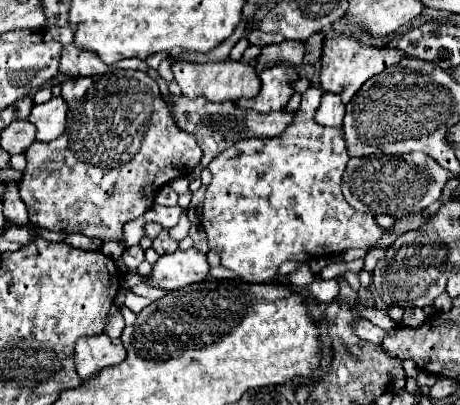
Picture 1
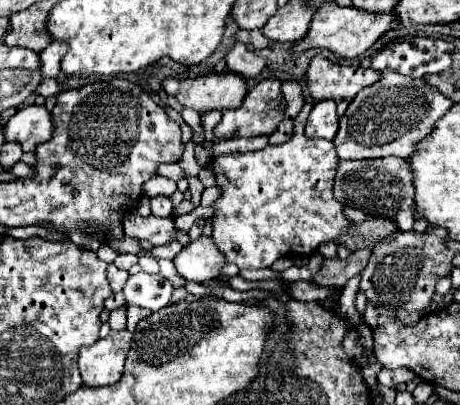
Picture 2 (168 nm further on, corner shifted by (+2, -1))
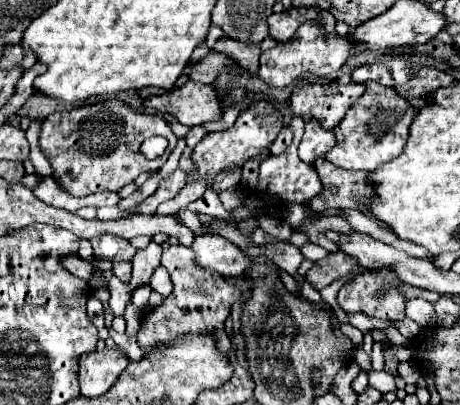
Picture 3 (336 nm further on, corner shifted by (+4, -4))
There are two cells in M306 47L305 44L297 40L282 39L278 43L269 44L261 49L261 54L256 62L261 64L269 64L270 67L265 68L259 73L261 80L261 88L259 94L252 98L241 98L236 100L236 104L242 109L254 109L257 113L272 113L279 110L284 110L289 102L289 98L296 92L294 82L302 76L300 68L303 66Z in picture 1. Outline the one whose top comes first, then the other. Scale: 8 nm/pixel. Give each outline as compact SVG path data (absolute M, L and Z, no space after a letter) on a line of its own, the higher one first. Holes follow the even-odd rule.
M283 38L282 41L278 43L264 46L256 62L269 65L286 63L301 68L301 66L303 66L305 52L306 47L303 42Z
M277 63L259 73L261 88L252 98L241 98L236 104L242 109L254 109L257 113L272 113L284 110L289 98L296 92L294 82L302 76L300 68L286 63Z

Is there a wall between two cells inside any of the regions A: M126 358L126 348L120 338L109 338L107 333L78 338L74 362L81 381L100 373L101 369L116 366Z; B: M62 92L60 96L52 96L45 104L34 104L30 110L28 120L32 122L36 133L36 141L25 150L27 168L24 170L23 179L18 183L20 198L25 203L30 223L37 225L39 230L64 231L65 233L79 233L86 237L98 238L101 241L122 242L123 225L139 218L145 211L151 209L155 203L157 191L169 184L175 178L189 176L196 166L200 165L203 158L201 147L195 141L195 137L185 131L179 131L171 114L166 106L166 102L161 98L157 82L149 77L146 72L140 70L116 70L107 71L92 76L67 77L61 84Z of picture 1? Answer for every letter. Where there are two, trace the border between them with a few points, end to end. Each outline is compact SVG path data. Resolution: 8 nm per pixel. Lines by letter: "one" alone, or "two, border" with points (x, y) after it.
A: one
B: two, border (60, 94), (67, 105), (64, 131), (50, 141), (36, 141)

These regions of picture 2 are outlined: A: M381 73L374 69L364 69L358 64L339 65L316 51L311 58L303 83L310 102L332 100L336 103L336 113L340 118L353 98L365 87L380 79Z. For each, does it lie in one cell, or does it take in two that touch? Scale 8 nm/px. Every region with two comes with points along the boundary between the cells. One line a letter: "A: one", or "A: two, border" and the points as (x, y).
A: one

